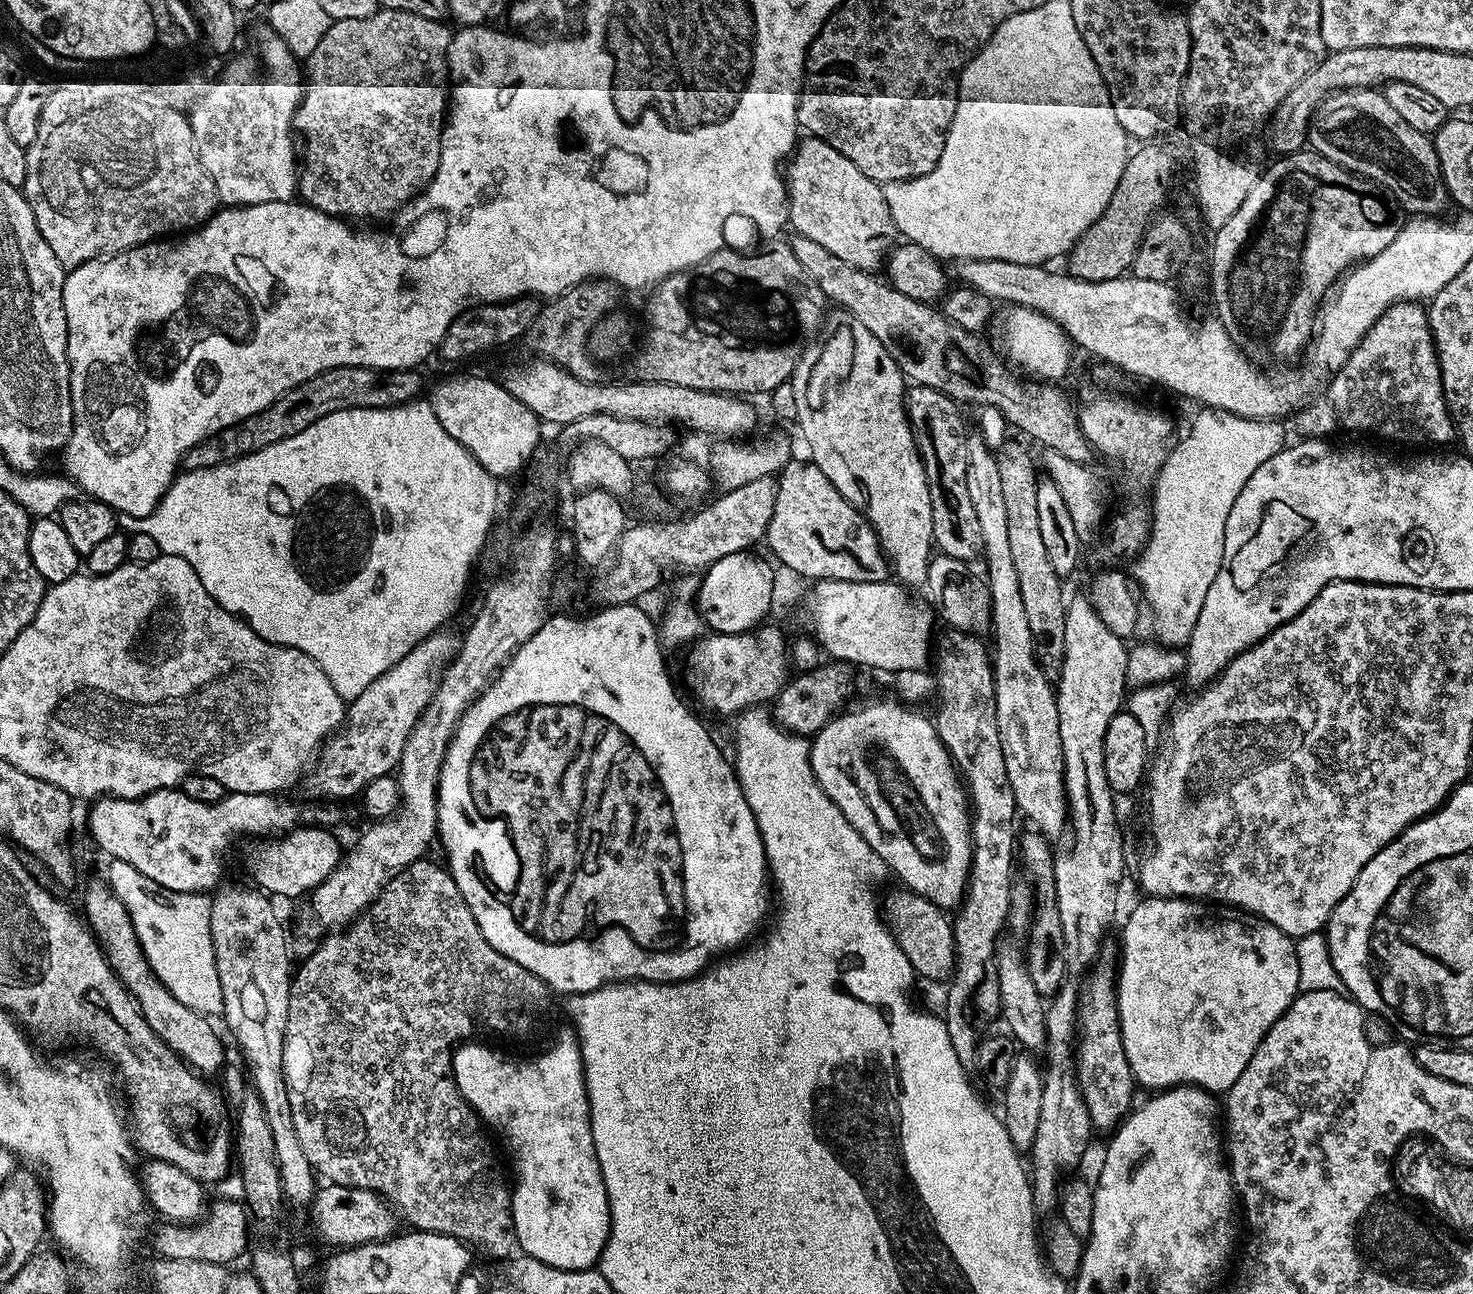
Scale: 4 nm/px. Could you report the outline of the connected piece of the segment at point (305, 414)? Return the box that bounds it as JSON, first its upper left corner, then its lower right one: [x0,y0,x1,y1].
[182,366,424,472]

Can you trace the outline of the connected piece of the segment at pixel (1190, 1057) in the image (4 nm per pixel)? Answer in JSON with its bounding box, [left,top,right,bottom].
[1116,896,1301,1094]

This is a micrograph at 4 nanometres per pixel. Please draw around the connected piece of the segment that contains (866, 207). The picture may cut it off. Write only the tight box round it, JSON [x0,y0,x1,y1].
[786,135,898,273]

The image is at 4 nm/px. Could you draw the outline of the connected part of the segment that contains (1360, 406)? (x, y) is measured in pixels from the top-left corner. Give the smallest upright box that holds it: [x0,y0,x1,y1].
[1295,302,1457,444]

